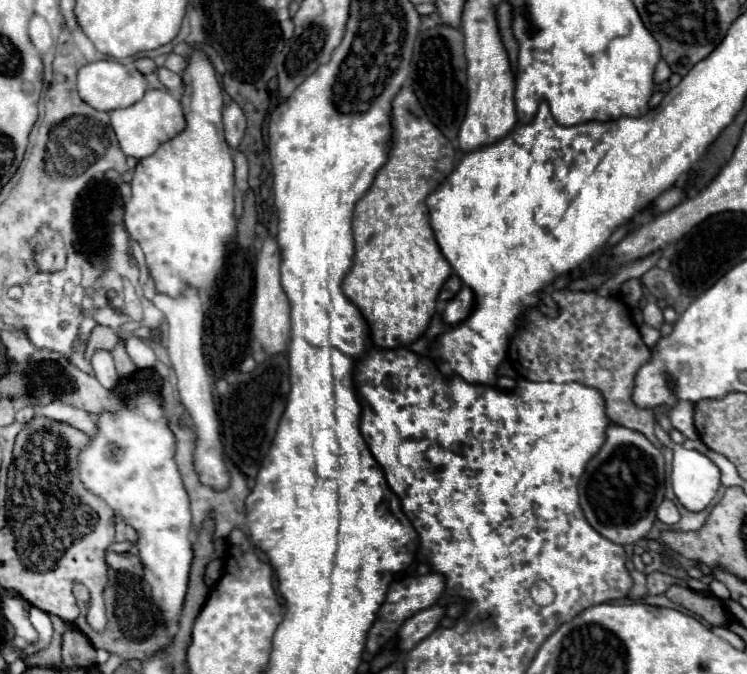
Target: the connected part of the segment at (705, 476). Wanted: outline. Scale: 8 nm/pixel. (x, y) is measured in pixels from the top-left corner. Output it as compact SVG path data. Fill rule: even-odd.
M674 445L672 487L678 501L690 511L702 511L720 487L720 469L702 453Z

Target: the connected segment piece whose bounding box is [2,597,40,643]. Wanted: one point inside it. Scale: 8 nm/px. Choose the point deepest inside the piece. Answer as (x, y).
(16, 613)

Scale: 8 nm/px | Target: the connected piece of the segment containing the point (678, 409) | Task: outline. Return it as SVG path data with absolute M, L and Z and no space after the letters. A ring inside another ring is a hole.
M680 401L680 403L676 403L676 407L670 409L668 417L670 417L672 425L674 425L678 431L682 431L688 439L698 439L696 427L694 427L694 419L692 419L692 417L694 417L692 411L694 411L694 405L692 405L692 403Z

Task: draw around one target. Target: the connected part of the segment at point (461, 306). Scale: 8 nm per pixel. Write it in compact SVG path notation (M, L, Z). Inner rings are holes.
M464 285L460 289L460 293L446 305L446 309L444 309L444 321L446 323L452 323L452 325L464 321L472 313L474 303L476 303L476 299L474 299L472 289Z

